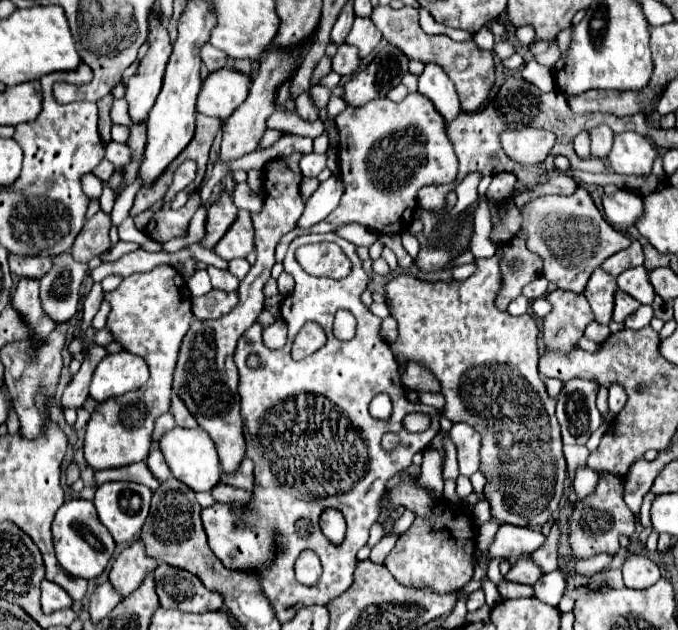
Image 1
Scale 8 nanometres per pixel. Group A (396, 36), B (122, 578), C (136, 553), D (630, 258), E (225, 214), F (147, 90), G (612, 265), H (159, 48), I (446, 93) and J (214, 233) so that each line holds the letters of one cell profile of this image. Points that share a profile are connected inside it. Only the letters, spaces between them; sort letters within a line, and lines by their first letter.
A
B C
D G
E J
F H
I

